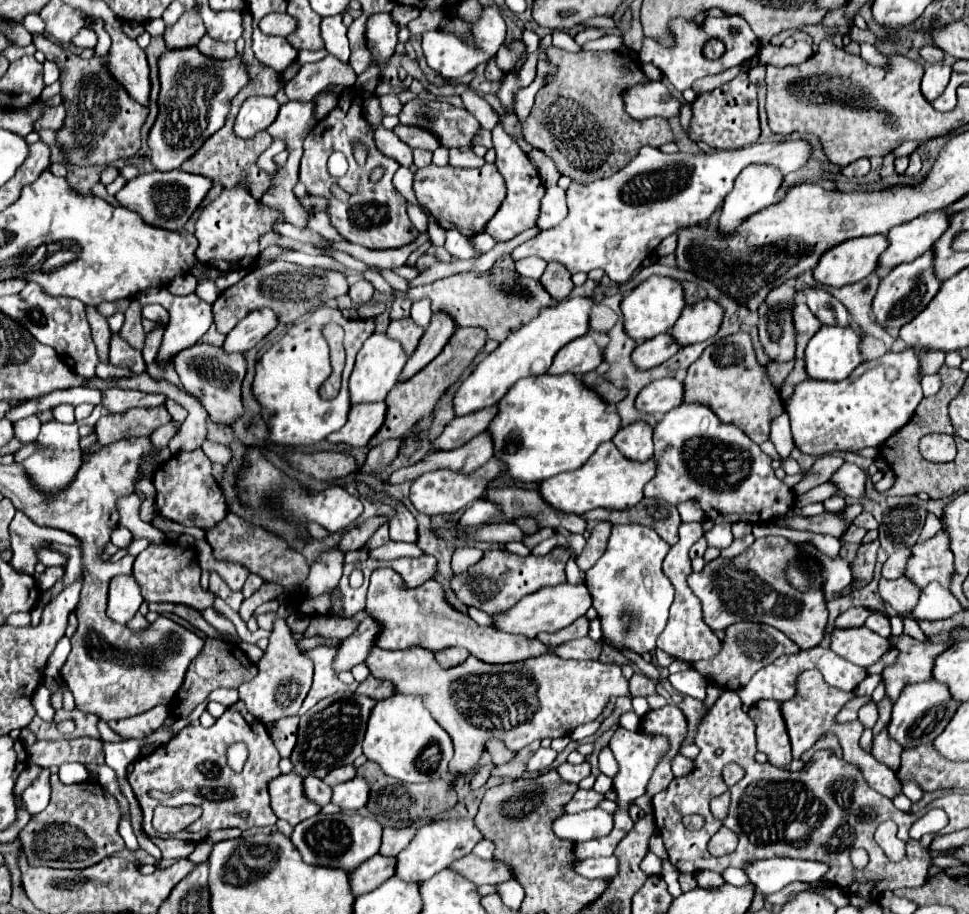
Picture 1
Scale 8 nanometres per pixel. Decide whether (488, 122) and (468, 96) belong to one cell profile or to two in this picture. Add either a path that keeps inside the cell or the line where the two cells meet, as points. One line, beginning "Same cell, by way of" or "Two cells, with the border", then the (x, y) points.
Same cell, by way of (481, 109)

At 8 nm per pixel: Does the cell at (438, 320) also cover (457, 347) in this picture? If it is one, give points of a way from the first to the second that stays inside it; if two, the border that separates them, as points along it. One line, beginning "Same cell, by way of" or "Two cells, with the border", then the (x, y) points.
Two cells, with the border (397, 383), (410, 380), (412, 376), (418, 374), (420, 370), (423, 370), (430, 364), (444, 349), (444, 346), (449, 342), (457, 328)

